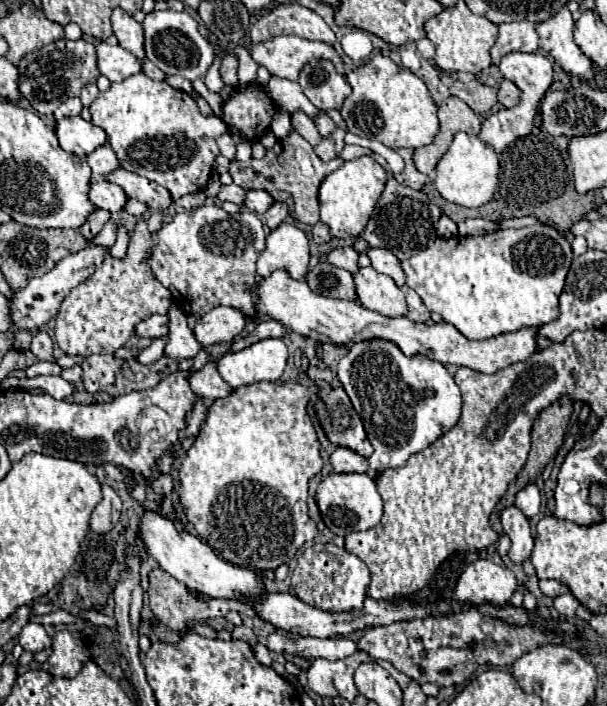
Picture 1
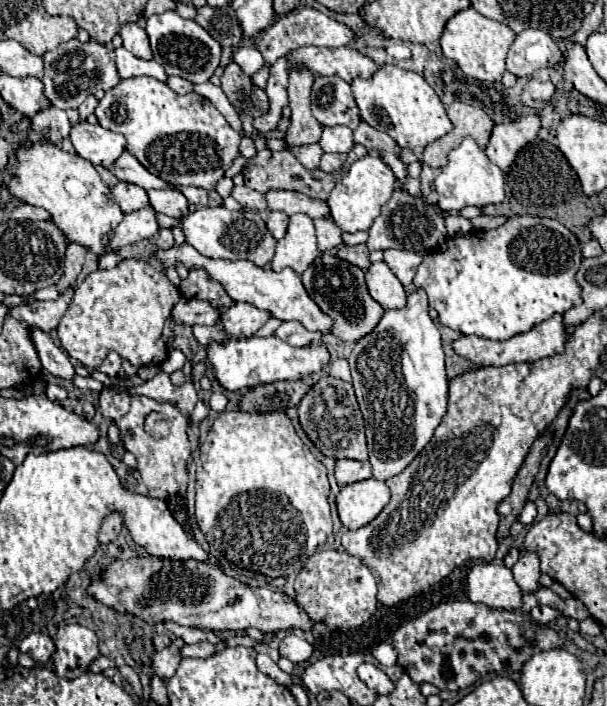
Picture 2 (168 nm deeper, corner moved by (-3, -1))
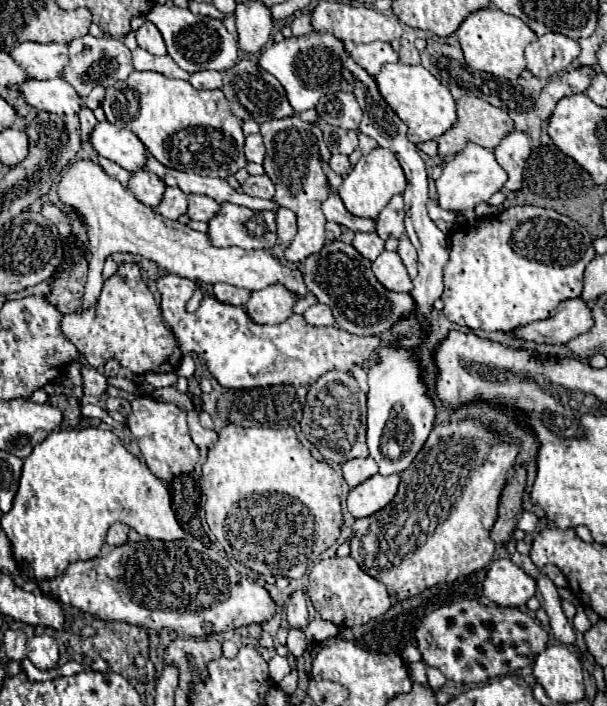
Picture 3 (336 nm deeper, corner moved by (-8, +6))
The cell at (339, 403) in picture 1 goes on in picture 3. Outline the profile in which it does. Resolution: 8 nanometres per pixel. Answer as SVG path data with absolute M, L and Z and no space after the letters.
M327 371L321 375L307 393L303 405L301 431L319 449L325 461L345 463L355 457L367 457L367 397L357 381L343 371Z

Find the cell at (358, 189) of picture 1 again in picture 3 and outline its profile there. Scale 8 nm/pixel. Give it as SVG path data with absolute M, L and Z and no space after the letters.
M377 147L369 155L363 155L359 163L351 169L351 173L343 177L343 183L339 187L339 197L351 215L365 217L365 219L377 219L377 215L389 203L389 199L397 193L403 193L405 185L407 181L395 155L389 149Z

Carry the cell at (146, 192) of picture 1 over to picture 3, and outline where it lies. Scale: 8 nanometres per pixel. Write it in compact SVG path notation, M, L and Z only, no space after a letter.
M189 193L187 203L189 203L189 207L187 207L185 215L193 221L209 221L219 211L219 203L209 197L203 197L203 195Z

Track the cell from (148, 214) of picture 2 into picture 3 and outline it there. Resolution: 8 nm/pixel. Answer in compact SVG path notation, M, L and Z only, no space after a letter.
M167 187L163 201L155 207L155 213L167 217L167 219L177 219L179 215L183 215L187 211L187 195L177 189L177 187Z

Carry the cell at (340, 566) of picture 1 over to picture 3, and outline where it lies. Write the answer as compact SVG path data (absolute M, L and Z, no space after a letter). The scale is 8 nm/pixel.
M325 557L317 561L309 573L309 591L307 591L315 611L339 627L363 625L369 619L383 615L391 603L389 593L381 581L363 573L353 557Z

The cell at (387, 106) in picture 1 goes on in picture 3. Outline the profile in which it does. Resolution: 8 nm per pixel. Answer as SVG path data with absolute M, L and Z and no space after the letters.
M403 63L383 65L379 75L375 75L375 83L387 105L391 105L395 115L409 127L409 141L413 141L415 145L443 135L457 121L455 99L451 97L449 89L443 87L421 65L403 65Z

